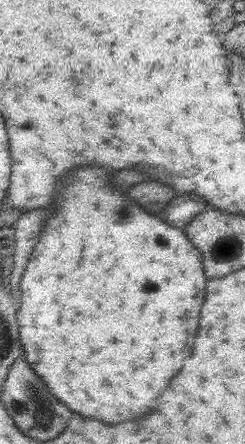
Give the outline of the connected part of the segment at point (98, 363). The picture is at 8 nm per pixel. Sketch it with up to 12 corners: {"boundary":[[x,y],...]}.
{"boundary":[[82,167],[19,284],[27,363],[73,414],[178,375],[202,254]]}

